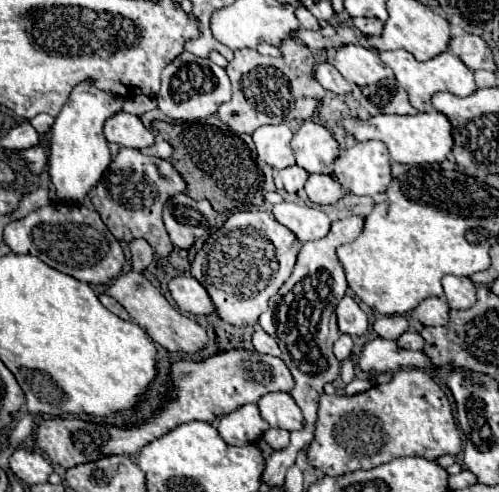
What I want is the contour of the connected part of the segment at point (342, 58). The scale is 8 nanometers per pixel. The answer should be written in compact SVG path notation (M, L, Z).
M359 45L339 47L335 55L335 67L347 81L357 83L359 87L393 77L393 71L379 59L375 51Z

